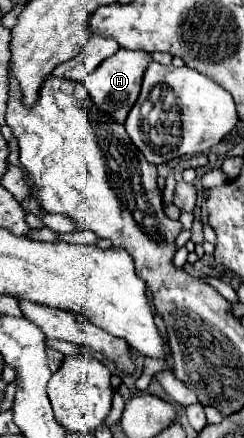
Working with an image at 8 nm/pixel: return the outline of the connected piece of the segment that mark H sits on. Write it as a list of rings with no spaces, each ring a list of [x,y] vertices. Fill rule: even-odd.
[[[118,49],[116,55],[104,59],[104,63],[100,63],[100,67],[84,81],[84,85],[88,87],[88,91],[92,93],[94,103],[110,113],[116,121],[124,123],[128,111],[132,109],[132,105],[138,99],[140,93],[140,83],[144,77],[144,71],[148,67],[148,63],[152,61],[152,55],[144,53],[144,51],[128,51],[128,49]]]

